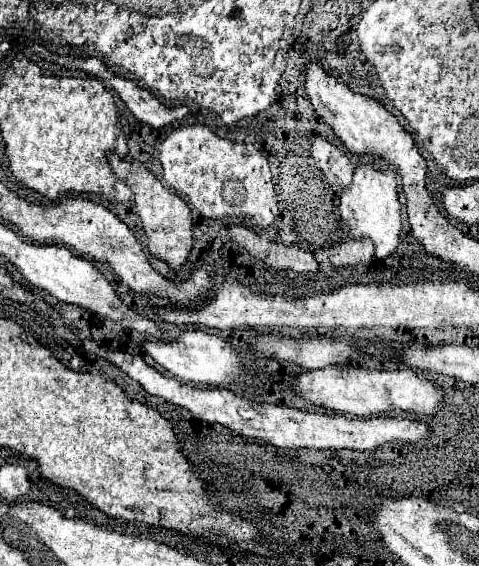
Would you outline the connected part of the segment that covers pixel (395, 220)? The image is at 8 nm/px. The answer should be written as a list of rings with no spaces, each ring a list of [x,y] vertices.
[[[360,164],[354,170],[352,184],[340,194],[340,216],[350,228],[350,238],[370,238],[376,246],[376,260],[388,258],[400,246],[402,218],[396,192],[396,176],[392,170],[376,170],[372,164]]]

